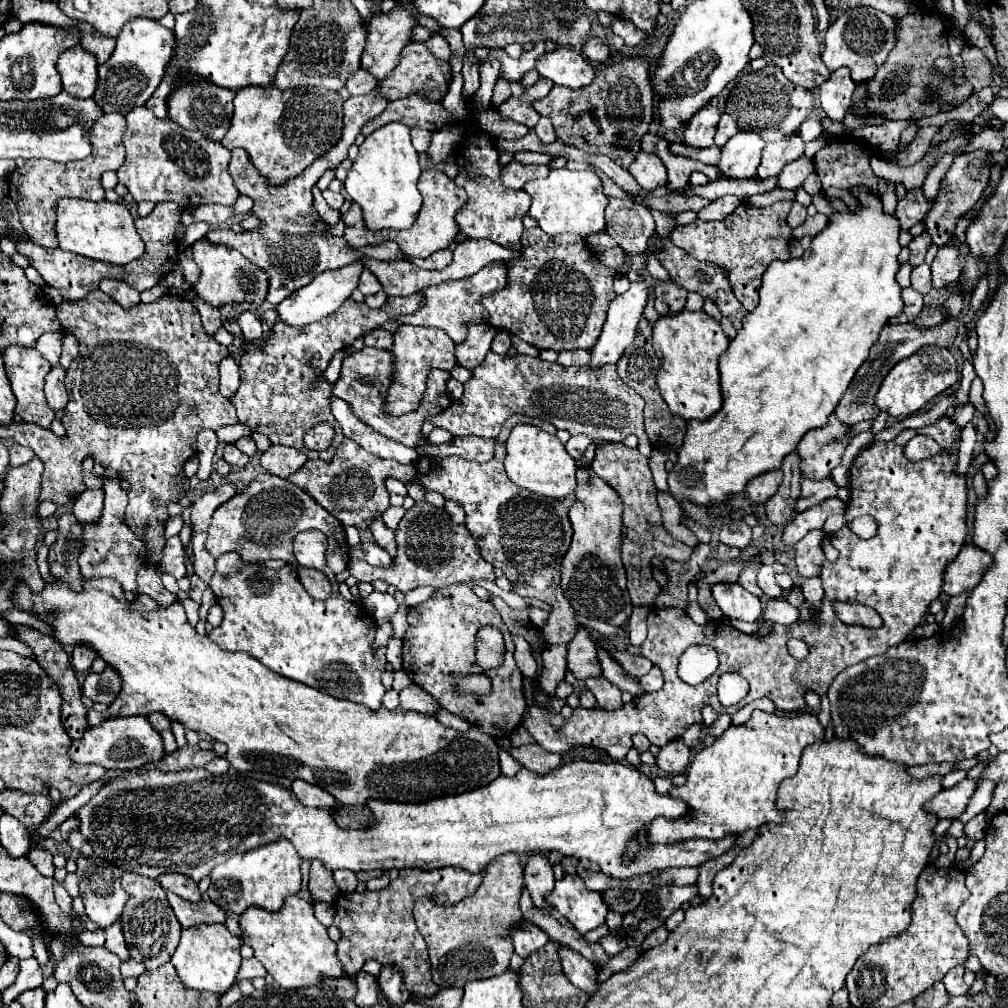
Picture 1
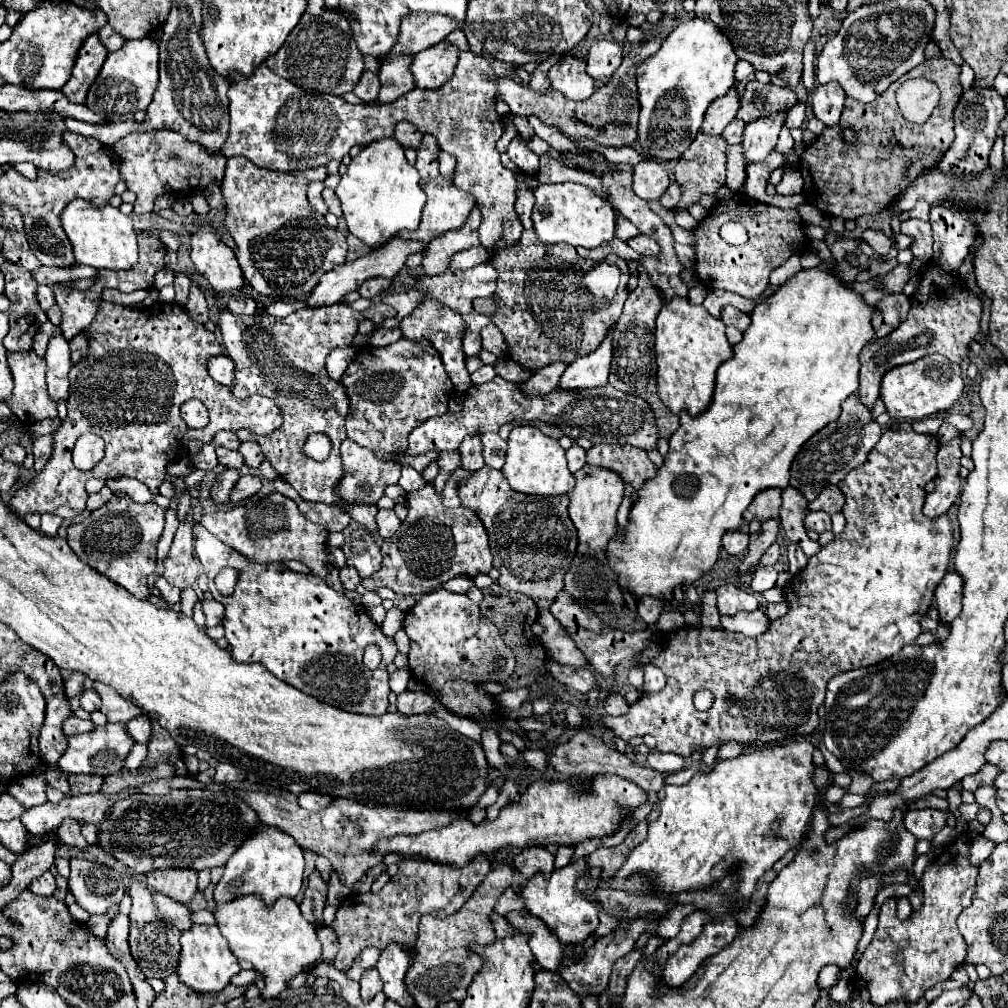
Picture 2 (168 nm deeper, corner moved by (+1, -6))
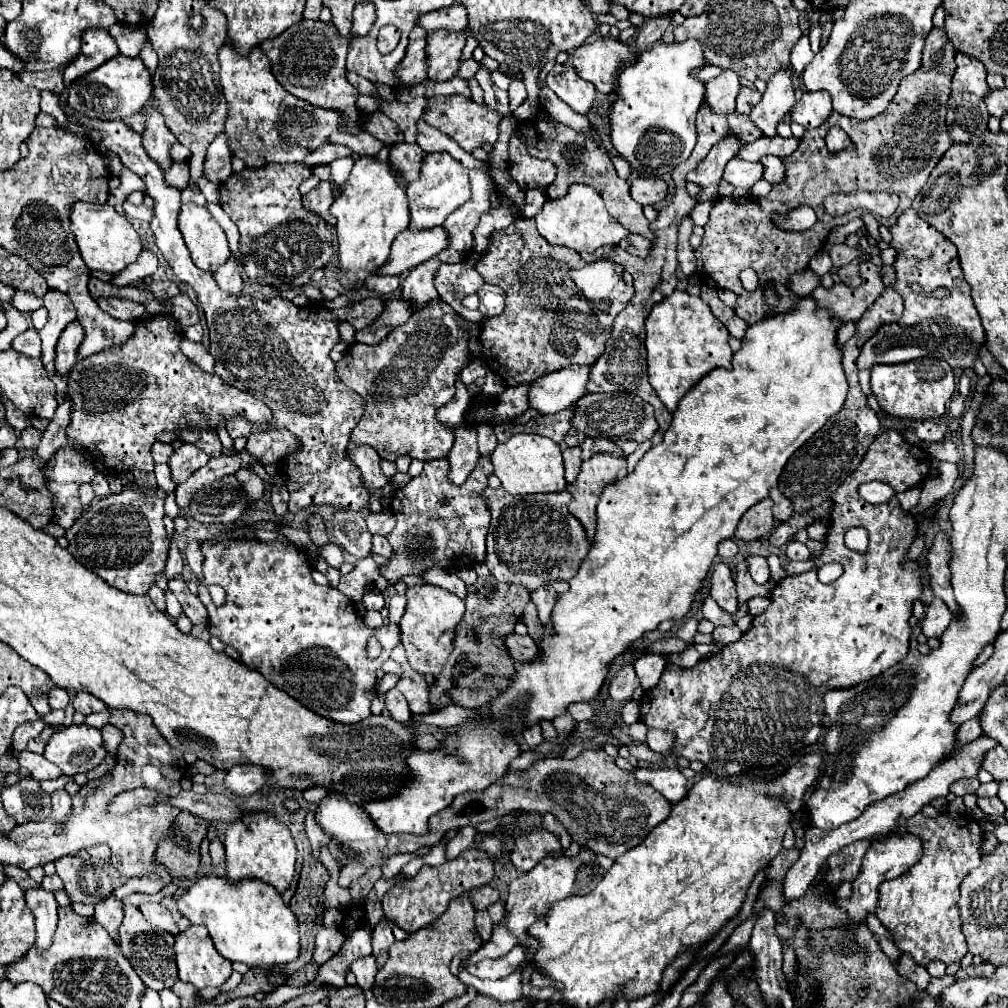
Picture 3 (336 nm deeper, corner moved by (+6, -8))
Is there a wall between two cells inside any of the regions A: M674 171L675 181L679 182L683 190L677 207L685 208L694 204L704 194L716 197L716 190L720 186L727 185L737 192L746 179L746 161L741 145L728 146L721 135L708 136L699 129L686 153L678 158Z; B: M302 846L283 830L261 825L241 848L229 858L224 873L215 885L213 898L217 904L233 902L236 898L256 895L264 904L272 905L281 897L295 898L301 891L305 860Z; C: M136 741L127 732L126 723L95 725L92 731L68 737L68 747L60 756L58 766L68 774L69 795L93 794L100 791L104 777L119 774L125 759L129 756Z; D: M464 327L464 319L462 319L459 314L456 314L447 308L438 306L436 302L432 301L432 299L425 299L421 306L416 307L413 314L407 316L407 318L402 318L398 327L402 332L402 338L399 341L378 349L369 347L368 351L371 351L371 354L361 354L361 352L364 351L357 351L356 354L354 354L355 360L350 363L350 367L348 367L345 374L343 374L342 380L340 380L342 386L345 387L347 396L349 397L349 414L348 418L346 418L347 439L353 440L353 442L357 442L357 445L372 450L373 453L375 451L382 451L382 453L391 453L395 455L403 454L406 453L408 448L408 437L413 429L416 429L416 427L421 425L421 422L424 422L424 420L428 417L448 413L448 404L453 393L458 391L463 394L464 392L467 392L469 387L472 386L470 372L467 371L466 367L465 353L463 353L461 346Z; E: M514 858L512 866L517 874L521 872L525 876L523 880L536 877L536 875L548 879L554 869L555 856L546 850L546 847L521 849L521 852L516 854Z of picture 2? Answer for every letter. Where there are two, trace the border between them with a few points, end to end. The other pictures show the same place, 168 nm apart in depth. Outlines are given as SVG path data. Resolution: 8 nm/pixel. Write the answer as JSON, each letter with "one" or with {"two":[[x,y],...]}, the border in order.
{"A":{"two":[[728,146],[725,153],[725,184]]},"B":"one","C":{"two":[[68,775],[71,773],[96,773],[104,776]]},"D":{"two":[[402,338],[414,342],[424,341],[430,345],[443,364],[444,370],[456,390]]},"E":"one"}

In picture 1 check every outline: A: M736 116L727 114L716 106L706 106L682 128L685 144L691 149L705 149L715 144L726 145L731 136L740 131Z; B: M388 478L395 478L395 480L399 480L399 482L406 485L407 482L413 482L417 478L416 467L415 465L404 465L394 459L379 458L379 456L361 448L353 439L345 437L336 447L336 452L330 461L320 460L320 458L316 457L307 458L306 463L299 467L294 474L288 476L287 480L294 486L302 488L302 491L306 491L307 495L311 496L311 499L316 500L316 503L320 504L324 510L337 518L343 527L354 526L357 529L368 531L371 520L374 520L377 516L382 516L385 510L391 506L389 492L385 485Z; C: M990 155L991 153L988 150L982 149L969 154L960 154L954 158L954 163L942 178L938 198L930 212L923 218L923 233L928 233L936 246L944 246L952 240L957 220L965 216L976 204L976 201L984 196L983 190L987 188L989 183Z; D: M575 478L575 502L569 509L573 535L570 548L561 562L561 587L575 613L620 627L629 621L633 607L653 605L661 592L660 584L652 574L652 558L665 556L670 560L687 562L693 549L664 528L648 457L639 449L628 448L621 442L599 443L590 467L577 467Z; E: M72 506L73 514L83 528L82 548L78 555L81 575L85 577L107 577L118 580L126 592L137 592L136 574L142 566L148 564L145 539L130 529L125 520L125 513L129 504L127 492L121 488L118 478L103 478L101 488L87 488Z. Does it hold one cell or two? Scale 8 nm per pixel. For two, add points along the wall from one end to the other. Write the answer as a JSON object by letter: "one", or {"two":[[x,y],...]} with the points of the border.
{"A":{"two":[[724,112],[718,120],[713,139],[714,142]]},"B":"one","C":"one","D":{"two":[[588,467],[616,492],[623,506],[620,556],[625,569],[627,592],[633,606]]},"E":{"two":[[101,487],[104,494],[99,517],[95,522],[82,525]]}}

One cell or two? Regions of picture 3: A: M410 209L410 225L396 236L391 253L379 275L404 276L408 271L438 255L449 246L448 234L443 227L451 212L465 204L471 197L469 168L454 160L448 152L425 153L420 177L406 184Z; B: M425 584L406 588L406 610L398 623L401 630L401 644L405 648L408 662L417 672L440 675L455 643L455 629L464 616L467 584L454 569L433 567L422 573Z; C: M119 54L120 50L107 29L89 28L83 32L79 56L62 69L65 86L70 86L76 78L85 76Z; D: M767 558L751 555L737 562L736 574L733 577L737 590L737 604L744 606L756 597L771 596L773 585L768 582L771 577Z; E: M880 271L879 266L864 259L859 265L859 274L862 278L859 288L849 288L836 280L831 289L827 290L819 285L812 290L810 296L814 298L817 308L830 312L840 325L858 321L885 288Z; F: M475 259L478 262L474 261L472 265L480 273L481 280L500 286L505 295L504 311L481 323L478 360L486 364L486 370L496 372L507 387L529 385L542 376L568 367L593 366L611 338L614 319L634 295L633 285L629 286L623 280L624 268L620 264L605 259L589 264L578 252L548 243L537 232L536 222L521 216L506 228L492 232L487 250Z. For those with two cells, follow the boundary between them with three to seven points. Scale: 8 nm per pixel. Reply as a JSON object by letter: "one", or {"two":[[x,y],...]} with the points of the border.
{"A":{"two":[[442,225],[417,231],[412,231],[409,226]]},"B":{"two":[[427,583],[444,587],[462,599]]},"C":"one","D":{"two":[[740,561],[745,564],[749,575],[756,582],[760,584],[768,583]]},"E":"one","F":"one"}

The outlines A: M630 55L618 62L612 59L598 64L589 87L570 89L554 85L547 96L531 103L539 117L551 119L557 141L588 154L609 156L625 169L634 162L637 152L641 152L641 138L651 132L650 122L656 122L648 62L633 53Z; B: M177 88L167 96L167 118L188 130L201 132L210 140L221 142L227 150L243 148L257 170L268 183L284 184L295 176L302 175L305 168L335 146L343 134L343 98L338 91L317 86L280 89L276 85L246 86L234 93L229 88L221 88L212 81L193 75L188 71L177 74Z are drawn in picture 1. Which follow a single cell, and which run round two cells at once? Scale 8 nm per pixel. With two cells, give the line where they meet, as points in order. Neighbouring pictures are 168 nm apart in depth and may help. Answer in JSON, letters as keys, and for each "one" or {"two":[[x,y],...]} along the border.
{"A":"one","B":{"two":[[235,93],[232,98],[232,114],[229,119],[229,127],[221,141]]}}

